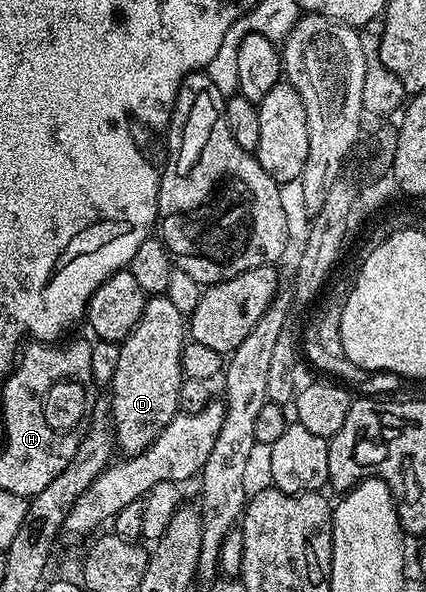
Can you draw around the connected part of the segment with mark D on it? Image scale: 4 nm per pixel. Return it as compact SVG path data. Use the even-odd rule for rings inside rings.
M163 293L151 295L144 305L142 320L134 327L134 332L120 344L120 361L116 368L116 377L112 377L108 388L110 412L114 418L114 442L123 456L129 457L146 450L146 446L179 414L178 398L183 381L180 353L188 341L188 323L184 315L172 305L169 297Z

